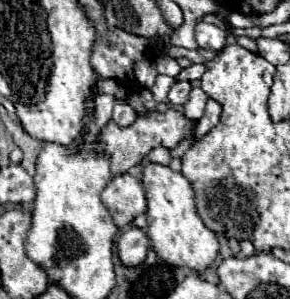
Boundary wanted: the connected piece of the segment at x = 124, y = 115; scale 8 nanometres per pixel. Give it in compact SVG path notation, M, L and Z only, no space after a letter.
M115 101L113 121L115 121L119 127L129 127L135 119L137 119L137 115L135 115L135 111L127 105L127 101Z

